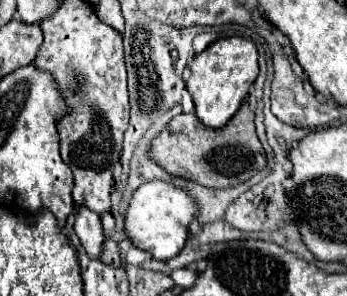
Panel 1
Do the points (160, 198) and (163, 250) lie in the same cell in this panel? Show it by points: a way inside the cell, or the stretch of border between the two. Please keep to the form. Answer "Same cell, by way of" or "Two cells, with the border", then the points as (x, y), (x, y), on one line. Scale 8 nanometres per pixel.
Same cell, by way of (153, 224)

